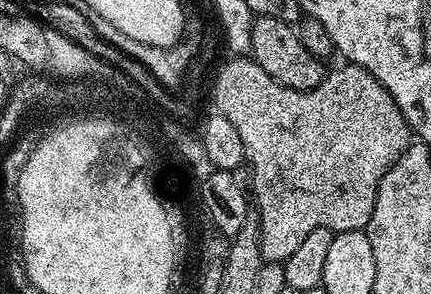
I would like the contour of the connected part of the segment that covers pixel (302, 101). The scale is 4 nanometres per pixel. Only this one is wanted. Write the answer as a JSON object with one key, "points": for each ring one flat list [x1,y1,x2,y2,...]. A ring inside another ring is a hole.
{"points":[[231,58,229,60,231,61,219,73,214,73,213,96,215,96,216,106,219,107,216,108,218,115,227,118,237,130,237,134,241,134,244,157,249,164,251,160,251,184,255,187,253,204,260,212,260,254,262,259,267,262,287,260,289,254,293,254,293,250,297,250,297,246,301,246,301,242,305,239,305,234,309,234,309,230,327,228,333,233,364,231,371,221,373,206,377,202,377,190,381,186,381,178,385,178,385,174,394,166,395,160,401,158,401,154,413,140,411,127,405,122,405,118,401,114,397,102,389,94,389,90,385,86,381,86,381,82,377,82,377,78,373,78,373,74,369,74,369,70,350,62,344,63,342,65,344,68,339,68,336,72,328,71,316,88,302,92,277,82,269,74,265,74,265,70,261,70,261,66,250,58]]}

